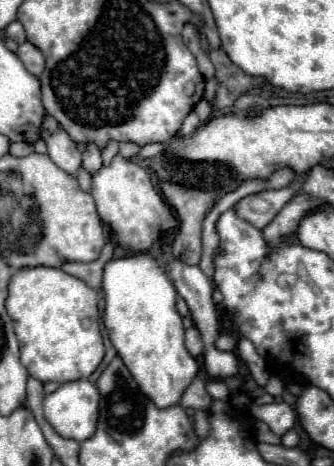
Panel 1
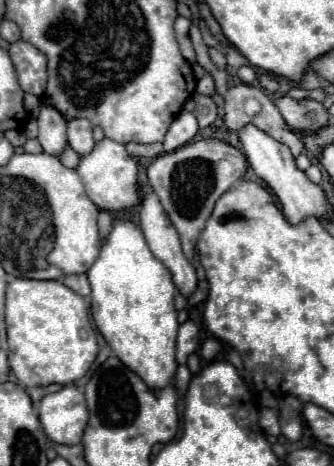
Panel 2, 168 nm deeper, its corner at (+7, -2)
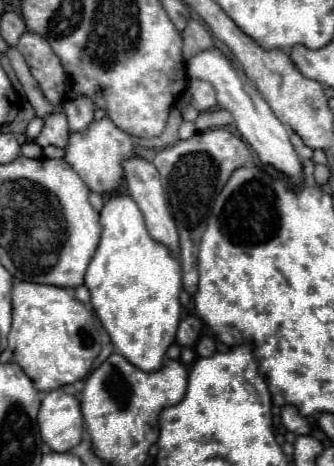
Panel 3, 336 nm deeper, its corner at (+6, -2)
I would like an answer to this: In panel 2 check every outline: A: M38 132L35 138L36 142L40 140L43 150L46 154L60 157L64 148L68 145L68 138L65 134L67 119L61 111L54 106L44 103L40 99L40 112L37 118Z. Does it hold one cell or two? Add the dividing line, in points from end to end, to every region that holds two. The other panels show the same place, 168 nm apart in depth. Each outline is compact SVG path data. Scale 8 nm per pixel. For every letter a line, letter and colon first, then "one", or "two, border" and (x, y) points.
A: one

